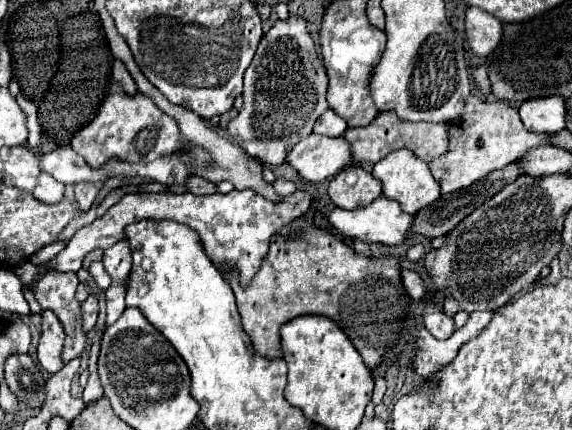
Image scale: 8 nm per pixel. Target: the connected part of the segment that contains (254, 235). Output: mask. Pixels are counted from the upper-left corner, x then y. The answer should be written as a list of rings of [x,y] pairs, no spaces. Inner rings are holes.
[[[231,191],[231,193],[215,193],[215,195],[191,195],[191,193],[143,193],[143,195],[125,195],[119,203],[115,203],[107,213],[95,219],[91,225],[79,229],[71,241],[45,265],[45,271],[79,271],[83,265],[83,257],[93,249],[107,249],[123,239],[123,231],[131,223],[139,223],[143,219],[149,221],[175,221],[195,229],[205,245],[209,259],[215,261],[217,269],[225,275],[229,271],[239,271],[241,285],[247,285],[251,275],[257,273],[261,261],[269,249],[269,239],[275,235],[285,223],[307,213],[311,205],[311,195],[307,191],[297,191],[285,197],[279,203],[267,201],[265,197],[253,191]]]

